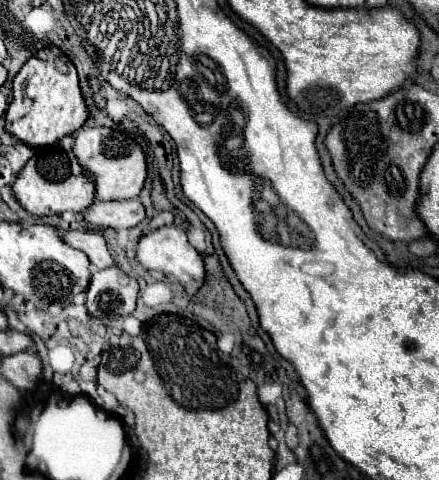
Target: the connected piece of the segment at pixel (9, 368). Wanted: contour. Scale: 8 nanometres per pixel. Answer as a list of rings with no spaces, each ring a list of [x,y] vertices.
[[[17,352],[5,356],[1,374],[19,390],[33,390],[43,378],[43,364],[37,352]]]

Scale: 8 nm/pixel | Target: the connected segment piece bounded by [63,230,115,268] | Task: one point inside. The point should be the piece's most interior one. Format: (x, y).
(92, 242)

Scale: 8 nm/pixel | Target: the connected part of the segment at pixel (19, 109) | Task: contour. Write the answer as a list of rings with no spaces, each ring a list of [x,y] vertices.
[[[47,46],[39,50],[13,78],[13,100],[5,114],[5,128],[21,142],[33,148],[49,146],[81,128],[87,116],[89,112],[79,86],[77,70],[61,48]]]

